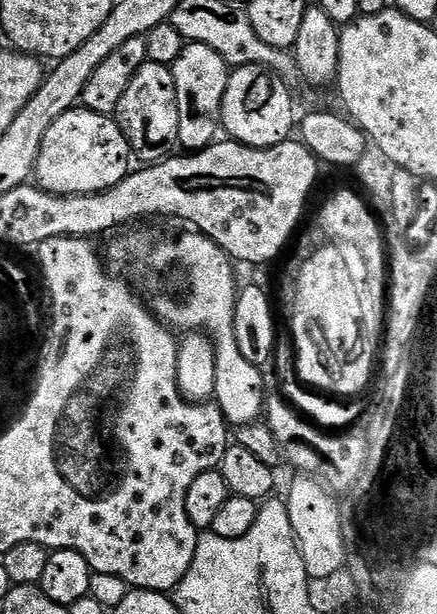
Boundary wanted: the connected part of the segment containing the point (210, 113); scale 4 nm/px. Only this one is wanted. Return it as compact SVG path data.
M186 42L183 53L179 53L179 61L175 61L172 68L175 97L179 97L179 144L189 153L203 151L213 146L222 130L221 106L231 68L215 49L191 42Z

